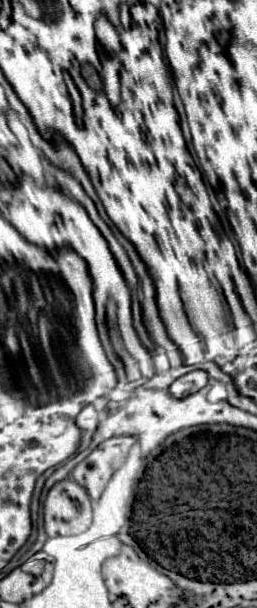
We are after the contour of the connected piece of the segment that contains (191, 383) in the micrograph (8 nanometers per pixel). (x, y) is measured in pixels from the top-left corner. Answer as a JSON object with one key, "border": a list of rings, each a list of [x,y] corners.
{"border":[[[193,370],[193,372],[177,378],[177,380],[171,384],[169,392],[171,392],[175,398],[183,398],[183,396],[187,396],[187,394],[193,394],[193,392],[201,390],[207,382],[209,382],[209,374],[207,374],[205,370]]]}

